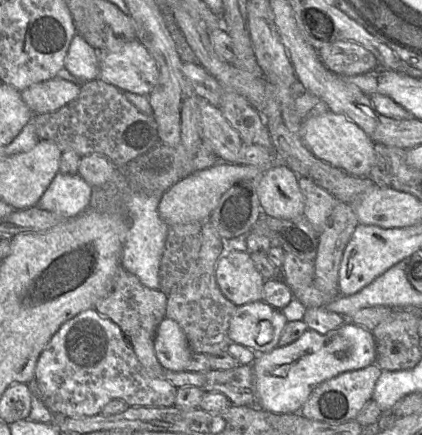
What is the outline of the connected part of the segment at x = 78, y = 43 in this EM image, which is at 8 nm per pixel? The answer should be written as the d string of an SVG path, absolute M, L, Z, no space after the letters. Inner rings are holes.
M76 34L71 40L64 68L84 83L99 79L99 52Z

